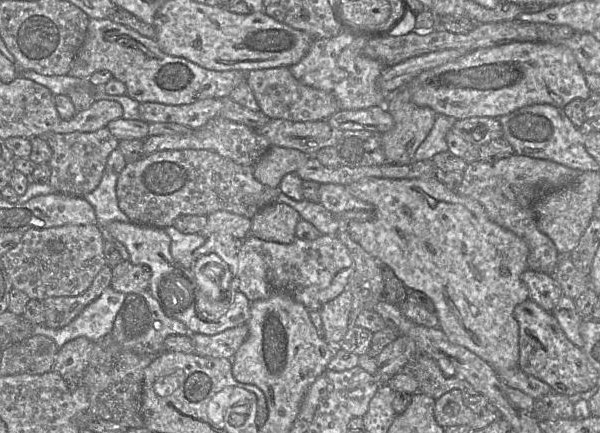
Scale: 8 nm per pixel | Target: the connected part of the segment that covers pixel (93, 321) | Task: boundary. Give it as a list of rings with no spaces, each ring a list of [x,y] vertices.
[[[109,286],[66,326],[52,329],[40,324],[32,328],[32,333],[51,338],[59,348],[78,337],[86,337],[95,343],[111,334],[125,297],[126,294]]]

